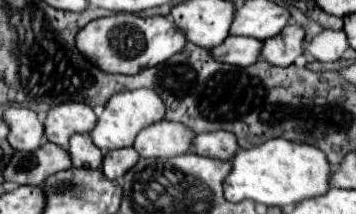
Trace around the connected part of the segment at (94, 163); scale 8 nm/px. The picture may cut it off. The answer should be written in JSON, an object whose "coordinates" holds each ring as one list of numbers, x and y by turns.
{"coordinates":[[75,134,69,142,69,154,73,160,73,166,89,166,93,170,101,168,103,162,103,152,93,146,93,140,89,138,89,134]]}

